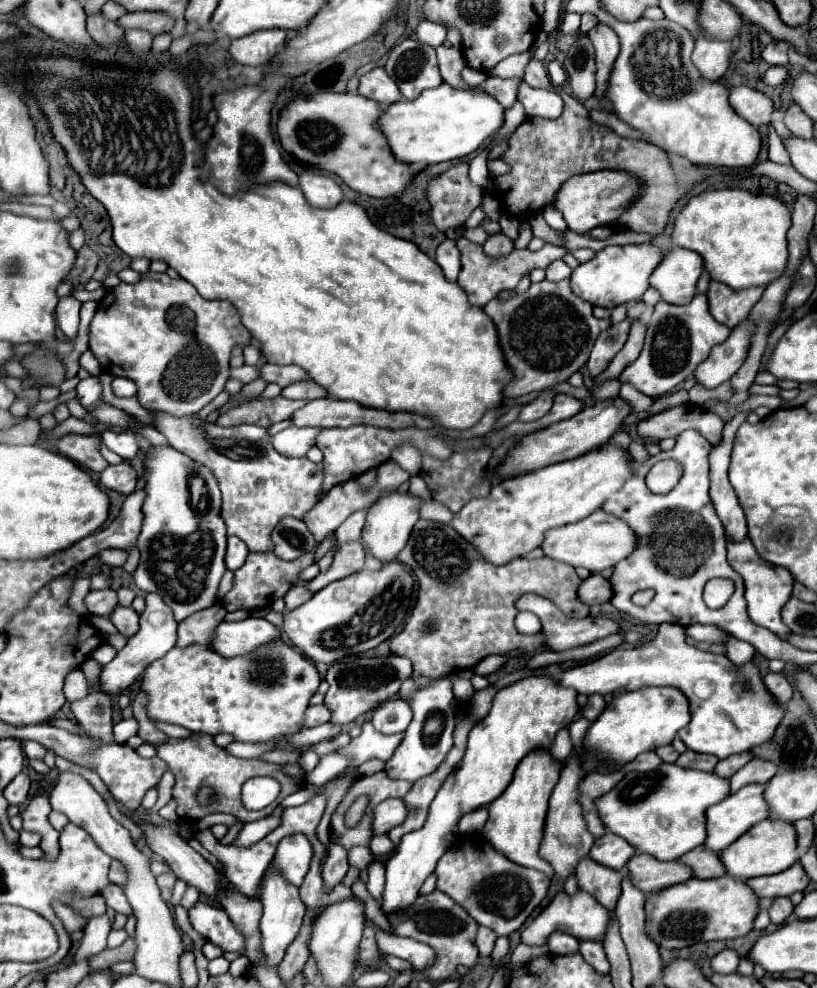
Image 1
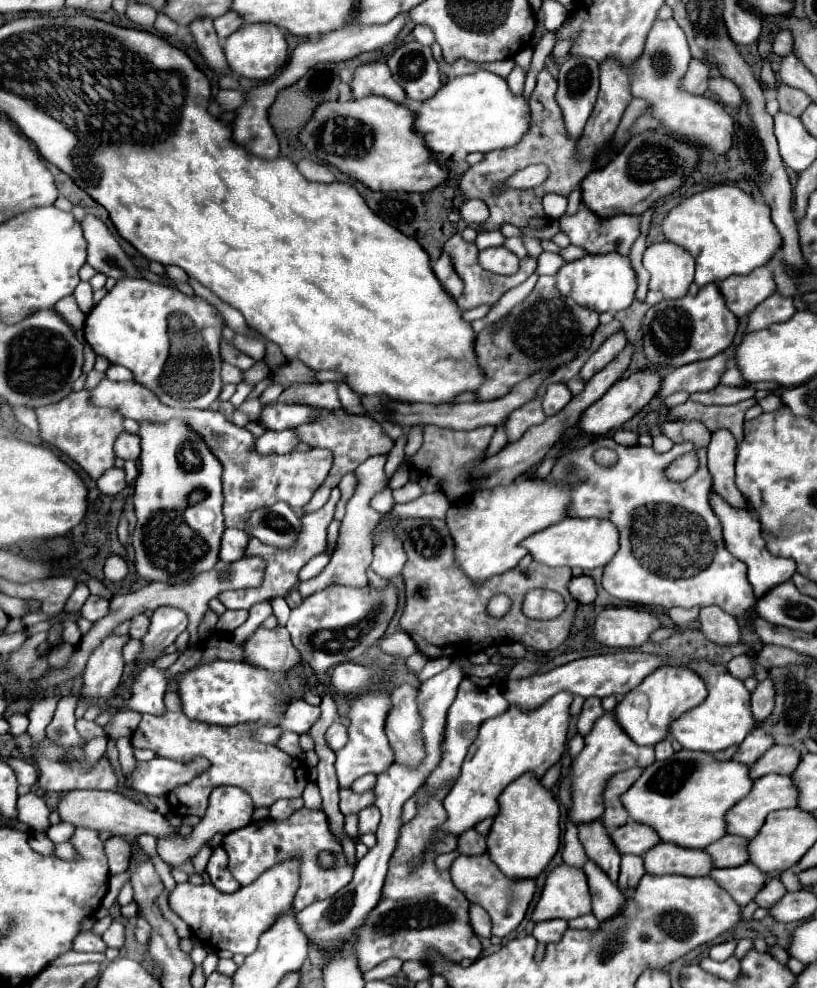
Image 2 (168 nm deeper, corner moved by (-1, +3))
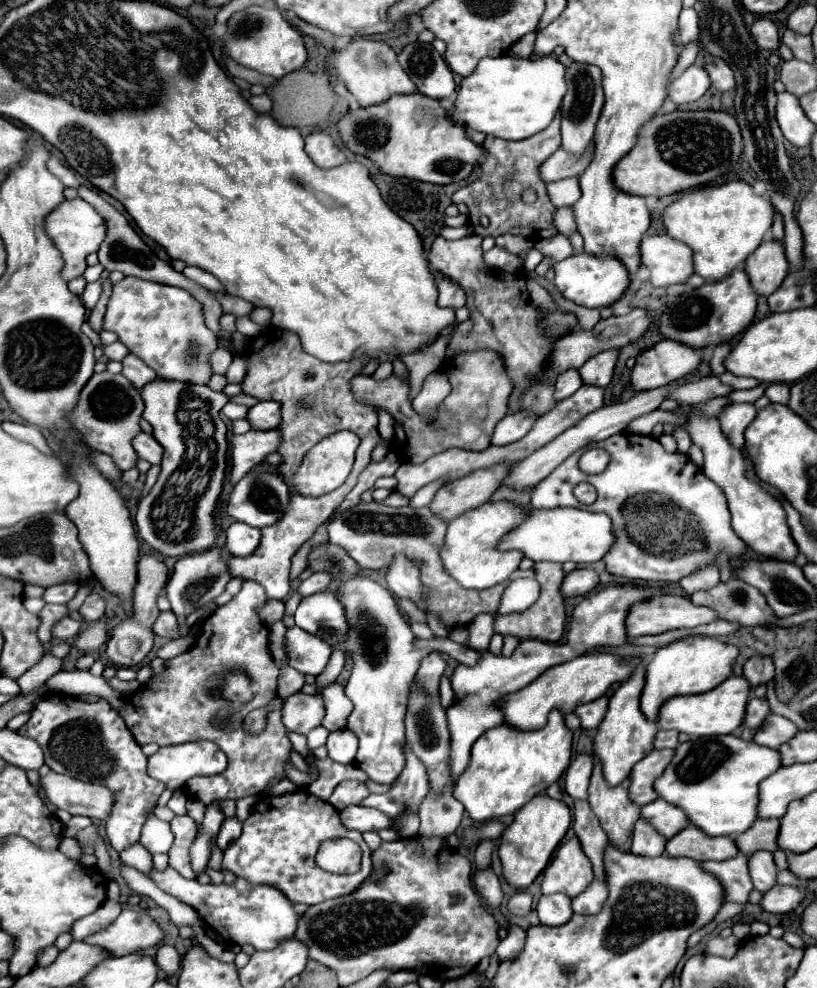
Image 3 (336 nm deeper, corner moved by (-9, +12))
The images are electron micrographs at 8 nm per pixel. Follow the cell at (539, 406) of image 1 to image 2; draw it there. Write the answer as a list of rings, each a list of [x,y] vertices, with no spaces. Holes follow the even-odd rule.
[[[534,398],[532,402],[526,402],[524,406],[520,406],[518,410],[514,410],[508,420],[506,420],[506,434],[508,434],[508,442],[516,442],[522,438],[522,434],[534,426],[544,422],[544,410],[542,410],[542,400]]]

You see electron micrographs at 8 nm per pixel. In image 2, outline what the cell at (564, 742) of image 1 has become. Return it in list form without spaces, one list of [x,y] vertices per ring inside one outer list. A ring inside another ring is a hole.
[[[556,762],[556,766],[552,766],[552,770],[548,770],[548,774],[544,774],[544,778],[542,778],[542,786],[552,788],[554,784],[558,784],[560,776],[562,776],[562,762]]]

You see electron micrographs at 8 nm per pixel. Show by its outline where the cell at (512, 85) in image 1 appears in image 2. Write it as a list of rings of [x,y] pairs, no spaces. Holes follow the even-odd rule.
[[[522,48],[522,50],[514,56],[514,64],[516,64],[516,66],[524,66],[524,72],[530,70],[530,62],[532,62],[532,48]]]

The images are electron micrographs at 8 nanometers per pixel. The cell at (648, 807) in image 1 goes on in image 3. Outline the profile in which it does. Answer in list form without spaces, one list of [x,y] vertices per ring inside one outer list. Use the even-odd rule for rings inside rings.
[[[736,735],[694,737],[676,747],[676,755],[654,789],[668,803],[682,807],[692,825],[708,835],[740,835],[758,819],[758,785],[782,767],[780,753]]]

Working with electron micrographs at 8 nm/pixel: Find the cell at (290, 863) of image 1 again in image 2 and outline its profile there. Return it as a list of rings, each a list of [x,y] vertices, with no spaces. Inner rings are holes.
[[[300,858],[278,862],[268,868],[256,882],[242,886],[234,894],[218,892],[212,884],[176,884],[168,902],[170,908],[190,926],[192,934],[206,946],[214,950],[230,950],[232,954],[252,954],[258,946],[260,934],[292,906],[292,898],[296,894],[296,886],[300,870]]]

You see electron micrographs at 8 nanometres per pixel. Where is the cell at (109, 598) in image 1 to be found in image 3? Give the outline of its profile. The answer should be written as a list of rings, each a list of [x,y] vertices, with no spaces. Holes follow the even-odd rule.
[[[90,593],[84,601],[84,605],[80,607],[80,615],[84,617],[86,623],[98,621],[100,617],[104,617],[104,599],[96,593]]]

